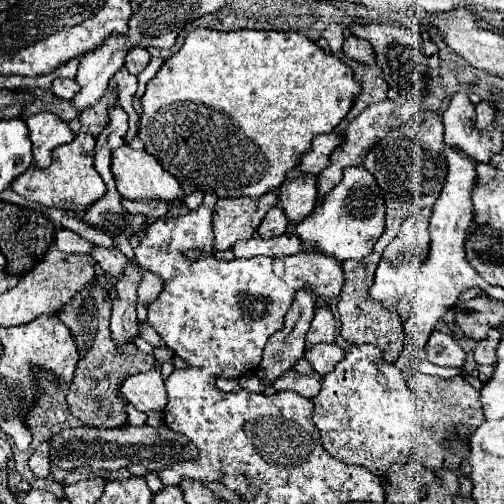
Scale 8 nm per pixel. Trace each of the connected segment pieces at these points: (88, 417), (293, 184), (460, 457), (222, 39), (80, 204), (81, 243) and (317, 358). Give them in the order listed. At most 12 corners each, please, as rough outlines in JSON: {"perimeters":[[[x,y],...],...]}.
{"perimeters":[[[96,280],[58,310],[80,352],[66,396],[88,426],[124,426],[118,384],[154,356],[110,338]],[[300,174],[280,186],[280,208],[292,226],[318,202],[318,176]],[[464,376],[408,380],[422,434],[419,456],[437,470],[468,462],[452,428],[484,422],[480,392]],[[198,28],[140,140],[186,192],[258,198],[360,94],[298,32]],[[80,132],[30,164],[12,190],[48,208],[82,212],[106,192]],[[70,230],[56,234],[56,244],[68,254],[90,254],[92,242]],[[316,344],[306,350],[320,376],[326,376],[344,358],[336,344]]]}

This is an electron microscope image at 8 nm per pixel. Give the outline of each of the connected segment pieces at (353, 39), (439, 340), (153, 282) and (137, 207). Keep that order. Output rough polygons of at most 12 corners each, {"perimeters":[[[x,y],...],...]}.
{"perimeters":[[[344,34],[344,52],[374,64],[374,48],[364,38]],[[434,330],[426,358],[438,366],[464,366],[464,348]],[[140,268],[138,304],[148,304],[160,296],[162,280],[154,272]],[[124,200],[132,214],[150,220],[166,216],[164,200]]]}

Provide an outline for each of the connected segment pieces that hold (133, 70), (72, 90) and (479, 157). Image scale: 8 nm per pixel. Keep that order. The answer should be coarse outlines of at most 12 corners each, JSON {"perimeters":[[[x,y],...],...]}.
{"perimeters":[[[132,48],[124,66],[138,76],[150,62],[146,48]],[[56,78],[52,92],[64,100],[72,100],[80,86],[76,80]],[[454,94],[442,114],[444,140],[474,164],[492,156],[474,104]]]}

